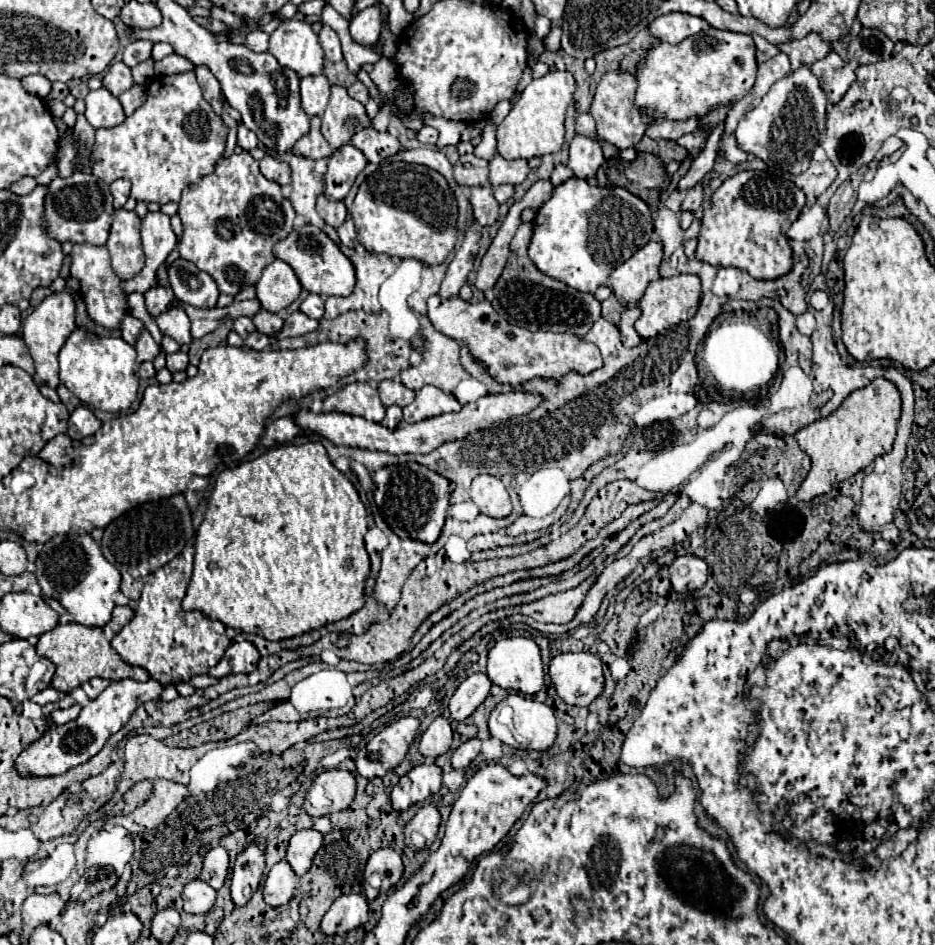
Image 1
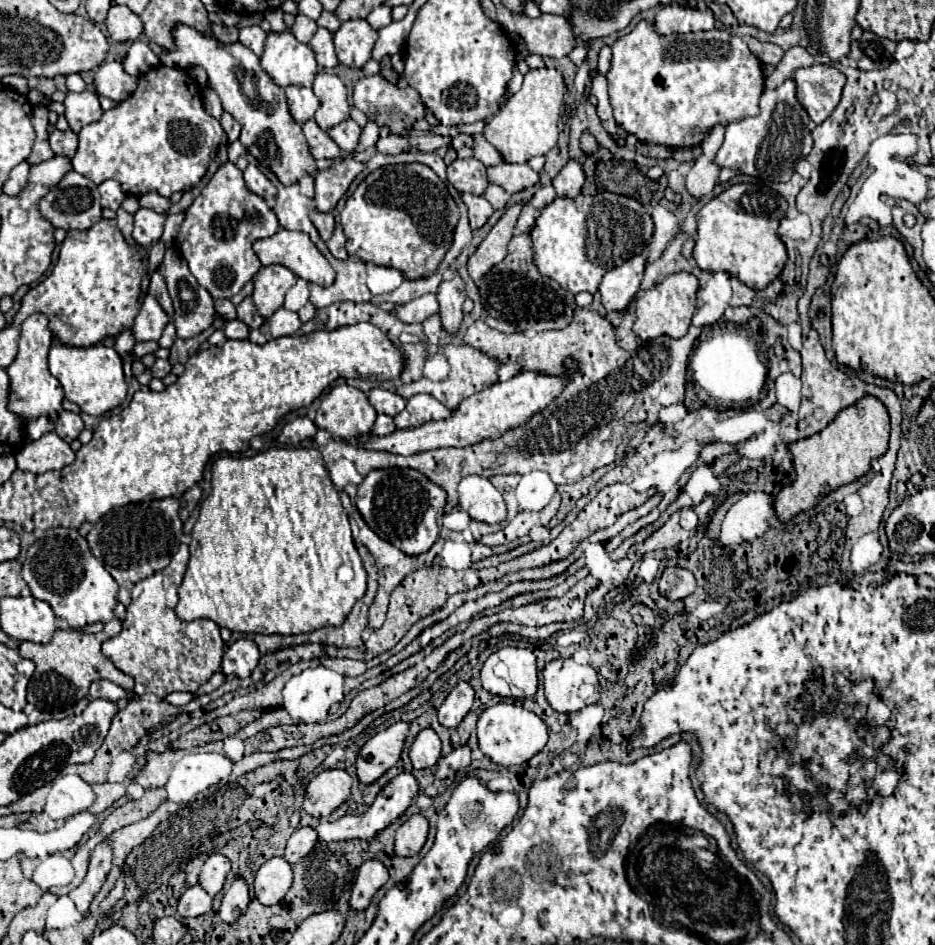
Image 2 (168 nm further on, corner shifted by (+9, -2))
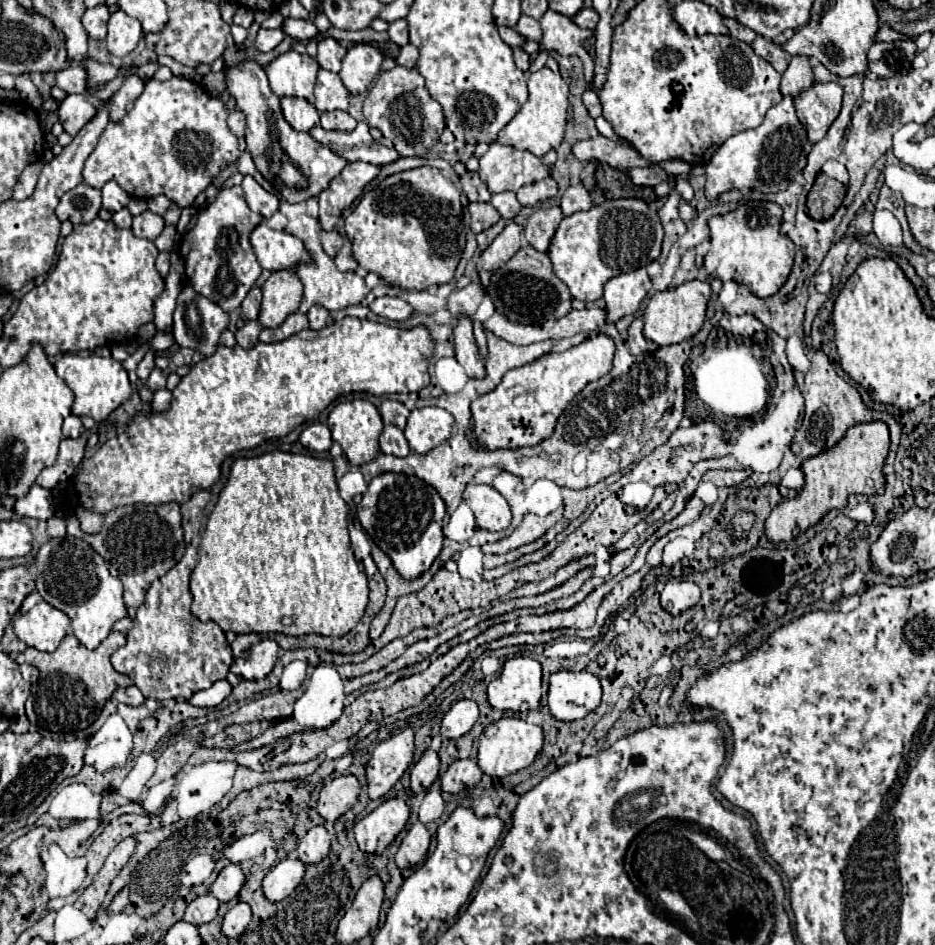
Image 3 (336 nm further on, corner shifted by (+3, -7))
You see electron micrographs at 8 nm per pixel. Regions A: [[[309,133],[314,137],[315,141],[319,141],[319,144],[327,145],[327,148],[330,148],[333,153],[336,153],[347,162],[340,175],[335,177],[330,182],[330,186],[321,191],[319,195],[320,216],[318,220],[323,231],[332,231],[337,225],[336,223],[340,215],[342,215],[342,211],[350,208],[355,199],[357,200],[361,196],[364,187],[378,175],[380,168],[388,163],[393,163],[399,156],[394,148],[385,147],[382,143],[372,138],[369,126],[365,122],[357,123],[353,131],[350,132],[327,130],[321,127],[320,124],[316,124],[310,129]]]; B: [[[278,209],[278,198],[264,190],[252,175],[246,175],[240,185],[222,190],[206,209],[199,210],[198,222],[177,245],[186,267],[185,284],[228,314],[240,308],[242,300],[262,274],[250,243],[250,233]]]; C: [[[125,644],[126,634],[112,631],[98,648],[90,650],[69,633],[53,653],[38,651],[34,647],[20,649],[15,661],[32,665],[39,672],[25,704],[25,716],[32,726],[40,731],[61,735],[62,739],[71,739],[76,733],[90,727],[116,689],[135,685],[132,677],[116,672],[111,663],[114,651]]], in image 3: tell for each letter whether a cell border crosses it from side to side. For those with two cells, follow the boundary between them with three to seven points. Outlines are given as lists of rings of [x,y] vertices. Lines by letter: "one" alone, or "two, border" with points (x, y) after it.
A: two, border (347, 162), (364, 160), (380, 167)
B: two, border (240, 185), (245, 202), (255, 212), (258, 212), (264, 220)
C: one

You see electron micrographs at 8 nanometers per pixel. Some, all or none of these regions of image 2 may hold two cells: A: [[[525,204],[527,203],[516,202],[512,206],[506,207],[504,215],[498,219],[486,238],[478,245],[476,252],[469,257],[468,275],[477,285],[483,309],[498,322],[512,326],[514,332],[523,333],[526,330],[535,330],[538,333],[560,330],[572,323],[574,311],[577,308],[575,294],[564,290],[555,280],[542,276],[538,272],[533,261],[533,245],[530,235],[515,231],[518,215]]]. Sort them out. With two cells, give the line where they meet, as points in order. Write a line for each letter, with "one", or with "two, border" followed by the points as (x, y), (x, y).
A: two, border (516, 232), (509, 239), (506, 245), (506, 254), (503, 258), (475, 283)

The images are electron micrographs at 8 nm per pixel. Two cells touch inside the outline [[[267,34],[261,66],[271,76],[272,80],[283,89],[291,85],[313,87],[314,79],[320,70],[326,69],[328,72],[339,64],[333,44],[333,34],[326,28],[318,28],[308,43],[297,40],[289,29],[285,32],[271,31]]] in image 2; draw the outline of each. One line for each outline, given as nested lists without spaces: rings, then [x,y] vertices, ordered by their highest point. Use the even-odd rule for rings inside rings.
[[[318,28],[307,44],[312,48],[320,70],[326,69],[328,72],[339,64],[333,44],[333,34],[326,28]]]
[[[289,29],[267,34],[262,69],[283,89],[291,85],[313,87],[320,69],[309,44],[297,40]]]

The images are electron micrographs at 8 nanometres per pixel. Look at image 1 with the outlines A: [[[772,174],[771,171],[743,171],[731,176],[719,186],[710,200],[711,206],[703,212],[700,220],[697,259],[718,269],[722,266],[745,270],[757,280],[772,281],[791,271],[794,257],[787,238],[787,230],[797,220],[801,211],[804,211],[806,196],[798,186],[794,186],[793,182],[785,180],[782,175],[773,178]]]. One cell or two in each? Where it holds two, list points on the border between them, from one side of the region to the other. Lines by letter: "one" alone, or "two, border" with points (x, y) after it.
A: one

